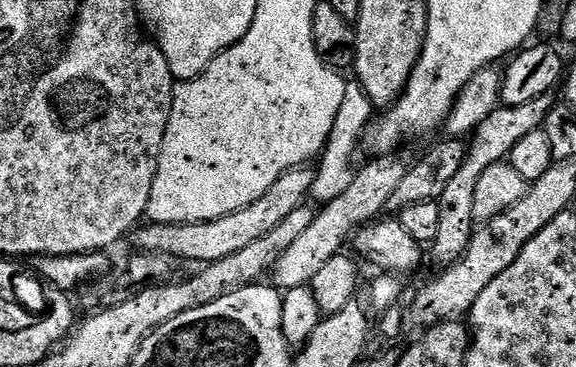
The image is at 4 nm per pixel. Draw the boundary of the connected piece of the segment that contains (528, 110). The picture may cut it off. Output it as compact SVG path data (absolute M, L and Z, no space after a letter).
M552 94L541 95L535 101L527 101L527 105L518 107L498 106L497 110L487 117L477 126L477 130L472 132L467 143L467 154L463 165L460 166L459 173L447 184L447 189L443 189L443 197L439 203L439 233L435 241L431 244L434 259L441 264L442 268L448 269L461 259L469 247L469 242L473 237L475 224L475 188L479 185L479 177L491 169L491 165L503 163L508 160L511 149L515 149L515 144L521 137L527 137L527 133L540 131L544 128L545 118L555 106Z

